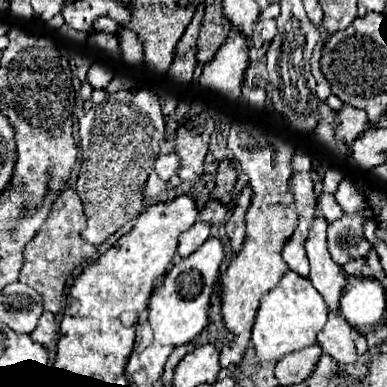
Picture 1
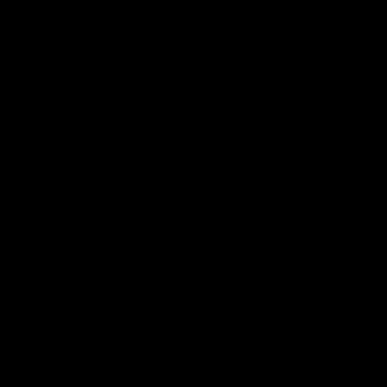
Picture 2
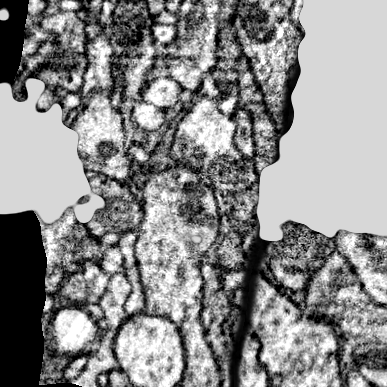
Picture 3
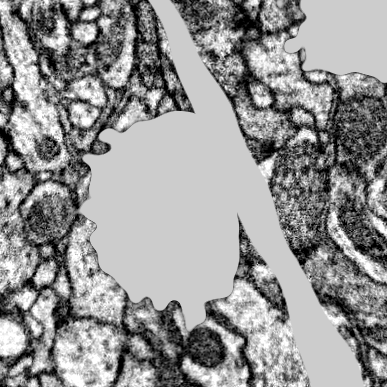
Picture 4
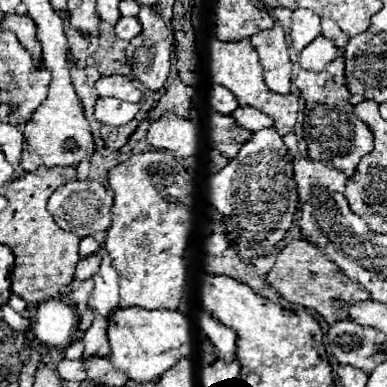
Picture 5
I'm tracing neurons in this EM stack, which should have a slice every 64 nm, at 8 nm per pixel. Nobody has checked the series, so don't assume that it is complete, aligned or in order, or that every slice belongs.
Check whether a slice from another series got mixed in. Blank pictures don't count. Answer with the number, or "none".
none

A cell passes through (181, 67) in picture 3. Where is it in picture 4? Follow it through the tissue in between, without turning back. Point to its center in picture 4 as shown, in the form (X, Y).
(114, 55)

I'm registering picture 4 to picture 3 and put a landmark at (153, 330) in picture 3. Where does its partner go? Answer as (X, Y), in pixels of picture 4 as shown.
(80, 334)

